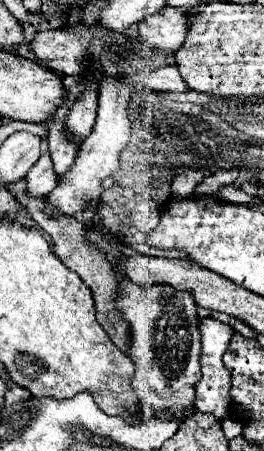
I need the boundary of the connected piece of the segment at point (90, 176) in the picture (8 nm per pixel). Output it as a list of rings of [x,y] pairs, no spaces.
[[[107,76],[101,78],[97,122],[93,126],[93,132],[83,142],[75,164],[65,174],[65,182],[59,182],[57,188],[47,196],[47,202],[49,202],[47,214],[49,216],[53,216],[53,218],[57,218],[61,214],[73,216],[73,214],[85,210],[87,202],[95,202],[101,196],[101,180],[119,170],[121,152],[127,148],[127,144],[131,140],[131,122],[129,122],[129,114],[127,114],[129,96],[131,96],[131,86],[125,86],[115,78],[107,78]]]

